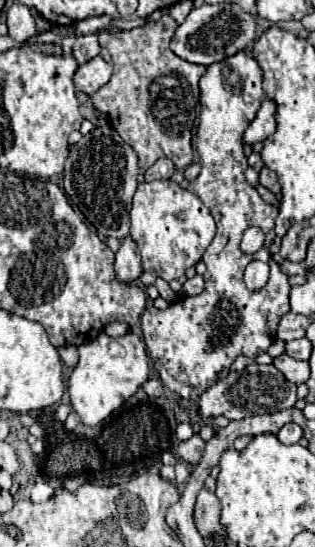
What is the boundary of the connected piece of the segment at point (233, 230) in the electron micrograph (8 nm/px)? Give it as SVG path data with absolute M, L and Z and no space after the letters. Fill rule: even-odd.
M240 51L206 67L206 73L200 79L200 123L196 133L202 171L188 185L188 191L196 193L216 219L216 235L202 257L208 267L204 273L206 289L200 295L178 299L168 309L146 307L140 317L144 343L161 382L182 398L192 401L196 401L204 389L224 379L238 355L258 357L264 353L276 339L276 327L282 315L290 311L288 275L280 271L268 253L268 247L274 241L278 209L268 205L244 179L248 163L242 151L242 133L256 117L262 101L262 69L250 53ZM248 227L260 227L266 235L264 247L254 255L244 255L238 247L242 233ZM252 259L272 265L270 281L260 291L248 291L242 281L244 267Z

